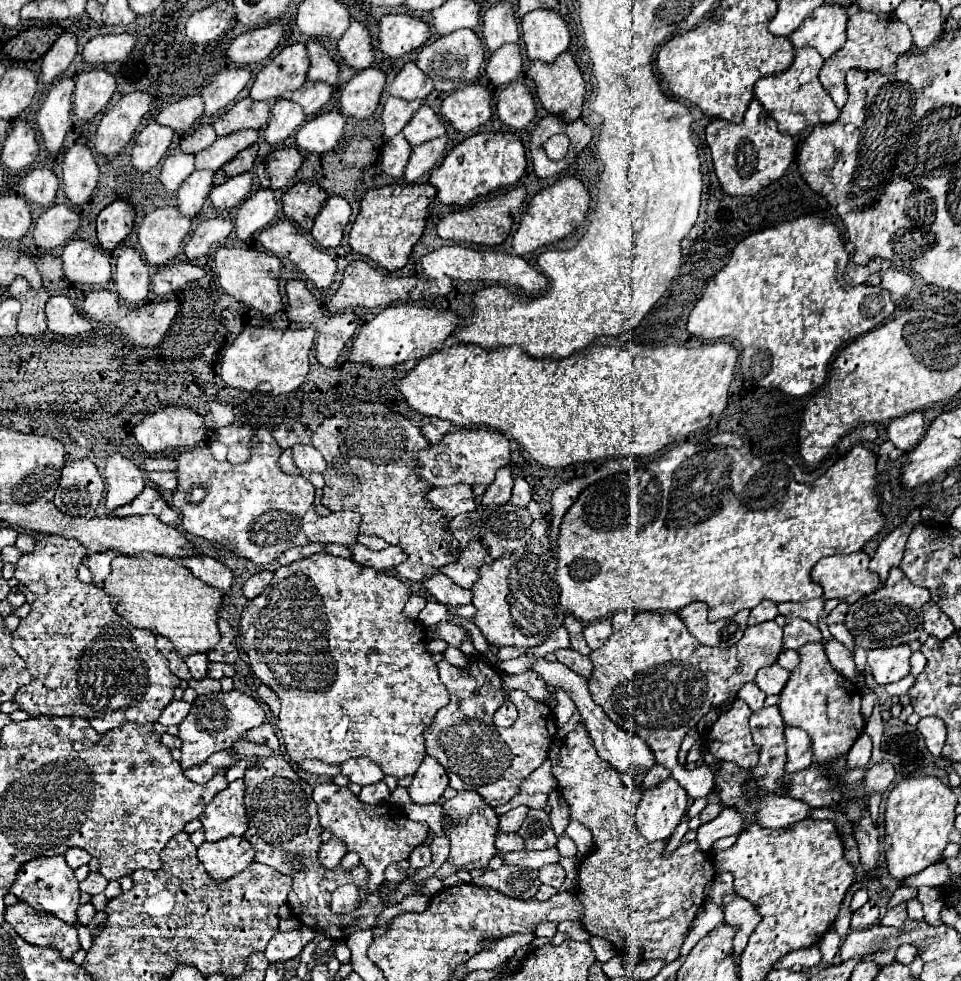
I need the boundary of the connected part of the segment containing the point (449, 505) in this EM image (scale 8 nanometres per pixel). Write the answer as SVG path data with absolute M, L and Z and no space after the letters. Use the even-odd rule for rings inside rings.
M468 484L432 488L428 500L432 502L434 508L442 510L448 520L476 508L476 496L472 494L472 488Z

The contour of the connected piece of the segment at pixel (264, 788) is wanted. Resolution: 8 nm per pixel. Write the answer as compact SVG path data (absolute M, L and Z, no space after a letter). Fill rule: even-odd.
M264 722L258 728L252 728L246 734L246 740L254 740L258 744L266 744L276 750L276 756L262 758L260 766L248 768L246 776L244 776L244 782L246 782L244 804L246 804L246 812L248 812L248 820L250 820L244 838L256 850L254 862L268 864L274 870L278 870L280 874L292 876L294 884L288 894L288 906L290 906L292 914L308 928L312 928L320 934L326 934L332 940L348 940L354 932L370 930L372 926L376 926L376 918L388 906L386 900L382 898L382 890L384 888L394 890L398 886L398 882L384 882L384 884L380 884L380 888L376 892L364 894L362 906L358 910L354 910L350 914L334 914L330 910L332 892L342 884L356 884L356 886L360 886L362 892L366 892L368 870L360 864L350 870L336 866L336 870L330 872L318 862L318 852L322 846L322 840L320 840L322 828L320 828L318 814L316 814L316 802L312 800L312 786L308 782L304 782L294 772L294 768L284 760L284 756L280 752L280 742L278 742L270 722Z

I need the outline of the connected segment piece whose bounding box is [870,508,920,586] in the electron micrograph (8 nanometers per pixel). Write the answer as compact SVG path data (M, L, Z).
M920 508L912 510L910 516L908 516L894 532L890 532L890 534L882 540L882 544L878 546L874 558L870 560L870 570L880 576L880 586L882 586L884 580L888 578L890 568L892 568L892 566L898 566L898 562L902 560L904 548L906 548L906 540L908 540L908 536L910 536L912 528L920 522L918 510L920 510Z

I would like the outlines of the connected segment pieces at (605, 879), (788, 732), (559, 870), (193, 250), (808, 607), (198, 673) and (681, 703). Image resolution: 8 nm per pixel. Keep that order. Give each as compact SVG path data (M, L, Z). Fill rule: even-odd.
M576 726L574 732L562 740L558 764L552 764L552 774L558 780L560 794L570 806L570 818L582 822L594 836L594 850L578 868L576 898L584 906L580 922L592 936L612 942L616 950L636 952L642 956L642 960L664 960L668 964L680 958L680 946L692 928L696 912L704 904L704 888L716 874L712 856L700 850L696 840L682 840L682 844L670 856L666 856L664 852L668 840L648 842L644 836L640 836L640 828L636 828L636 810L643 791L632 784L631 774L616 772L616 768L600 760L584 726Z
M788 726L784 730L786 736L786 748L788 748L788 762L786 762L786 772L794 774L798 770L804 770L812 764L812 740L810 736L800 730Z
M548 864L538 870L542 884L550 884L554 888L562 888L564 884L564 868L560 864Z
M218 216L218 218L210 218L210 220L202 220L194 234L190 236L188 244L184 246L184 254L188 256L188 260L196 260L206 256L210 250L214 250L216 246L220 246L228 234L232 232L232 222Z
M814 598L814 600L808 600L808 602L782 602L782 604L778 604L778 610L780 610L782 616L804 618L812 624L818 624L822 608L824 608L822 598Z
M190 654L184 658L184 662L188 664L194 680L202 680L206 676L206 668L208 668L206 654Z
M638 612L634 614L632 622L622 628L620 632L614 632L612 638L598 650L590 654L590 660L594 664L594 674L588 680L592 700L600 708L604 708L606 716L626 732L638 734L648 748L652 748L652 754L656 756L656 762L660 762L666 768L678 766L678 750L682 744L682 738L696 728L698 720L708 714L712 708L722 706L730 694L736 694L742 684L752 682L756 672L760 668L772 666L778 660L778 654L784 650L782 644L782 626L778 626L774 620L756 624L746 628L744 636L738 644L730 648L710 648L700 644L688 628L684 628L684 622L680 616L674 614L660 614L660 612Z

